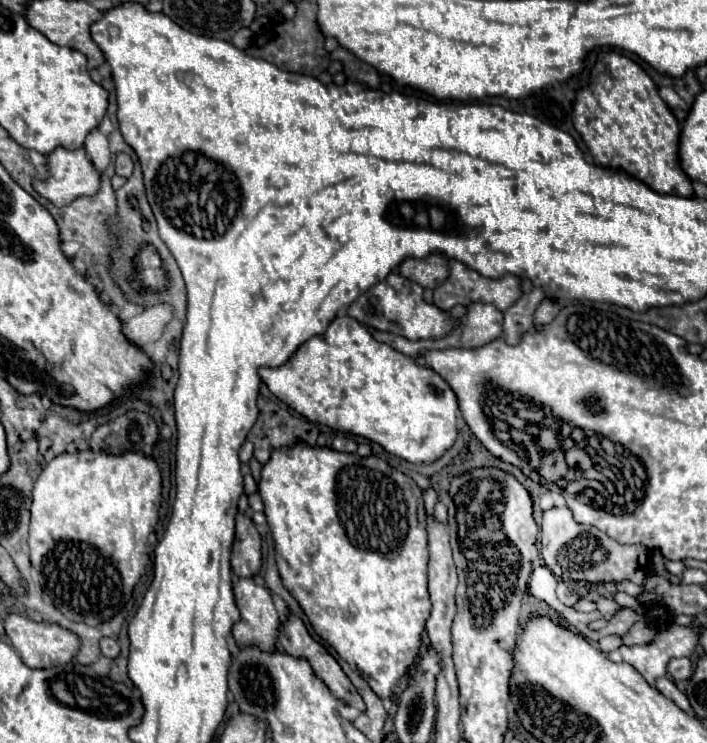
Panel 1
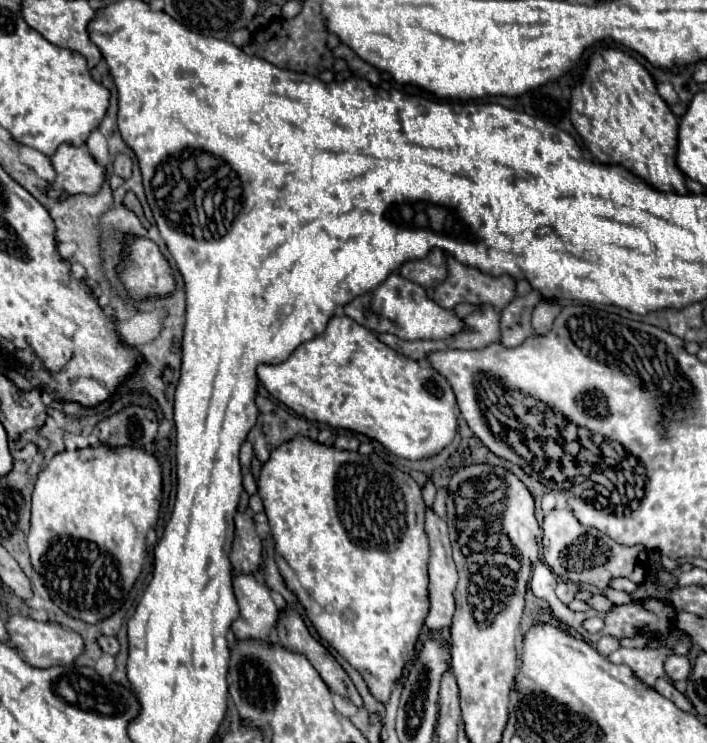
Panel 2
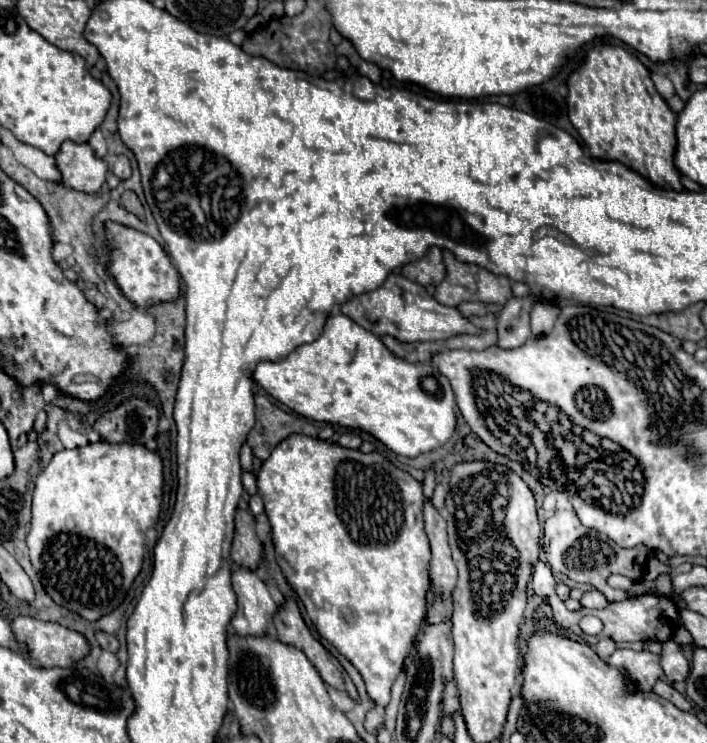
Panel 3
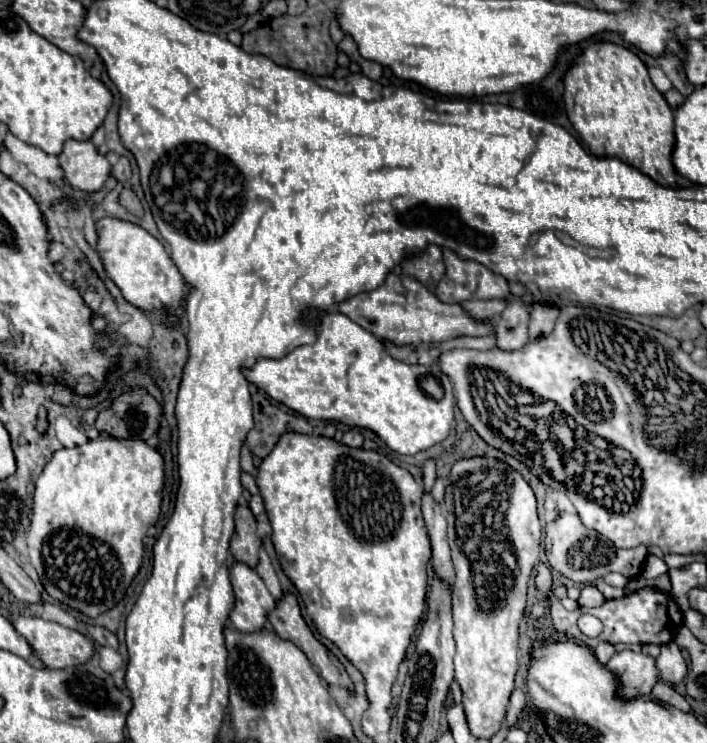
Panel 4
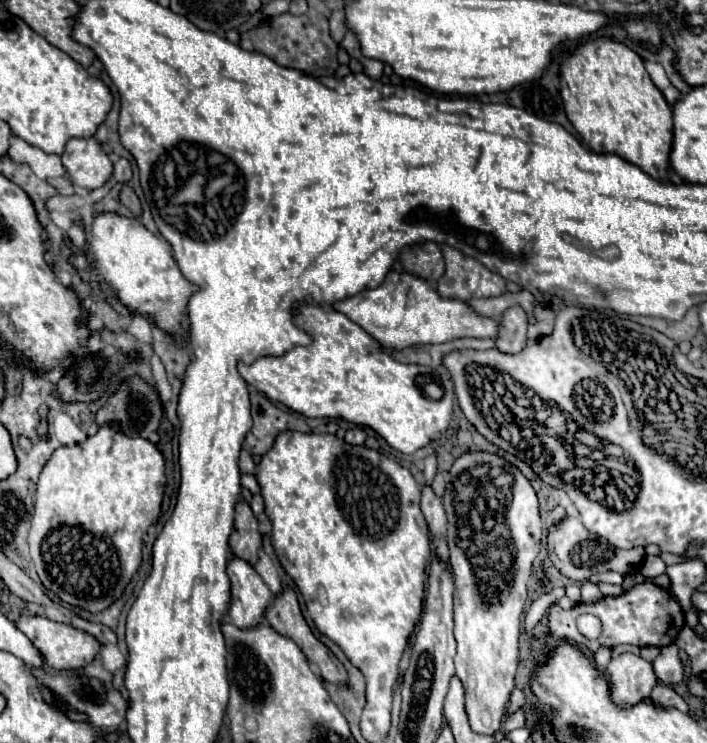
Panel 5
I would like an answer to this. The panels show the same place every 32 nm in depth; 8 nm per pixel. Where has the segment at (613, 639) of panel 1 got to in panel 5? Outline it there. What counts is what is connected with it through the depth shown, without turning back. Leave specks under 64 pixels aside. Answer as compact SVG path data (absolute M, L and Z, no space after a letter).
M600 648L596 654L594 654L594 666L596 666L596 670L598 672L604 672L604 668L608 666L608 662L610 662L610 648Z

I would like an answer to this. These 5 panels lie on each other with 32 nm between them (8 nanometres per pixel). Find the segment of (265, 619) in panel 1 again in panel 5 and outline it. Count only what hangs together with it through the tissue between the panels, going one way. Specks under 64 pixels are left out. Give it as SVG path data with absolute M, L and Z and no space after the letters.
M238 556L228 560L226 574L230 578L230 622L238 628L256 626L262 620L264 610L270 606L272 592L262 582L254 566Z

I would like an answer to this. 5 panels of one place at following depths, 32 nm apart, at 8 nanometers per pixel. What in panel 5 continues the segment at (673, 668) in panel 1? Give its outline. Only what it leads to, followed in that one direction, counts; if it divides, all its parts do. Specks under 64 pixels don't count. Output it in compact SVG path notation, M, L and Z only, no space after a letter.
M670 644L670 646L662 648L660 656L654 660L654 674L666 686L674 686L682 680L684 666L682 666L682 660L678 656L676 644Z

